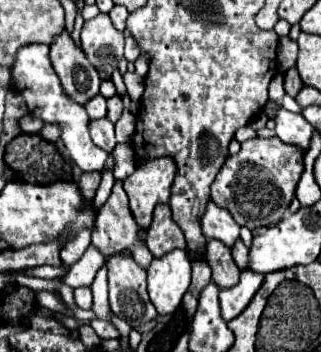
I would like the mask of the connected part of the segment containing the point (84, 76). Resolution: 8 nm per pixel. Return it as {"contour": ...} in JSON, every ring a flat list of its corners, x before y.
{"contour":[[63,31,51,45,51,61,57,77,61,79,63,91,85,105,93,95,99,95,101,79,95,67,85,57,83,49,73,43,71,35]]}

